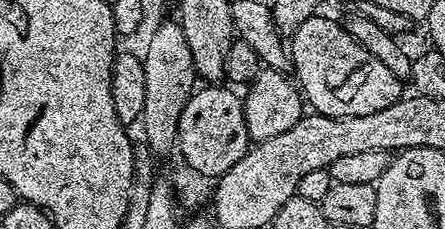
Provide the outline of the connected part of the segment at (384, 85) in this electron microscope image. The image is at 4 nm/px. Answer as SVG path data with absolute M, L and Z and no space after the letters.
M324 16L306 19L306 23L302 23L302 27L298 27L298 31L290 35L290 65L293 70L296 68L294 77L305 102L323 117L365 117L399 101L402 96L402 81L381 60L360 46L343 24L339 25Z

